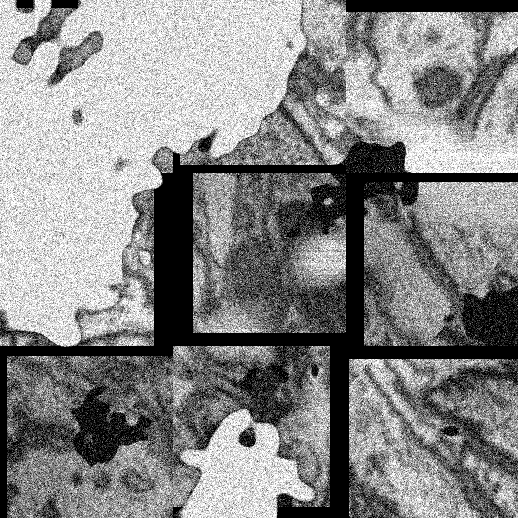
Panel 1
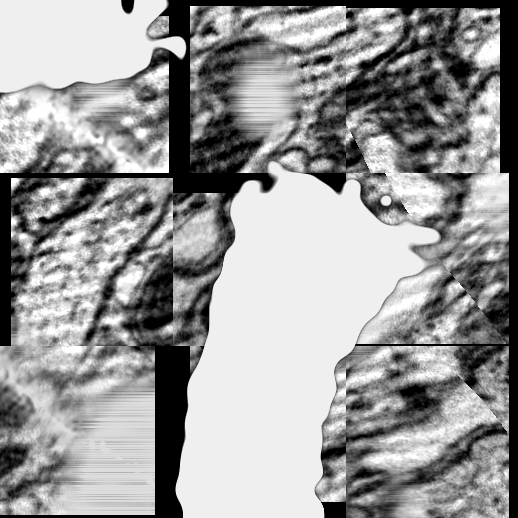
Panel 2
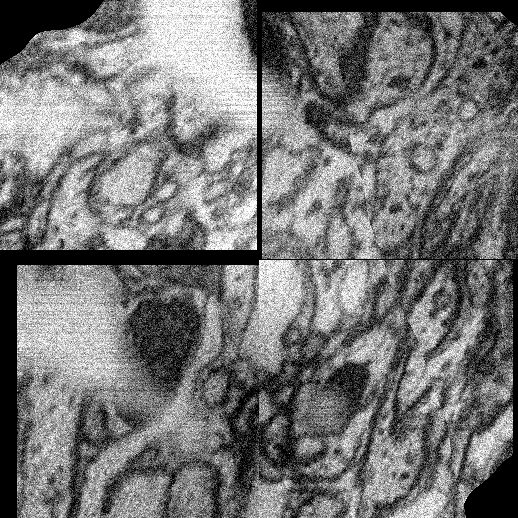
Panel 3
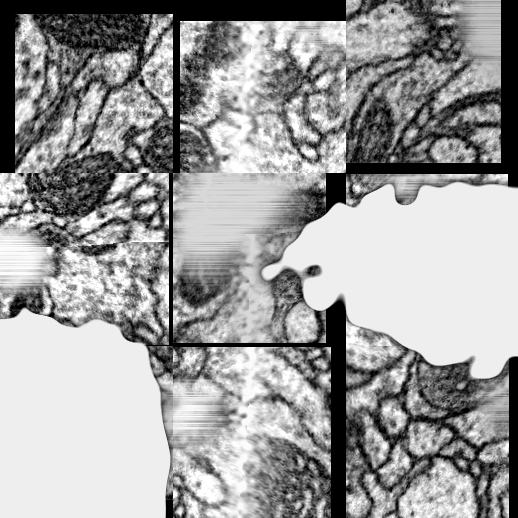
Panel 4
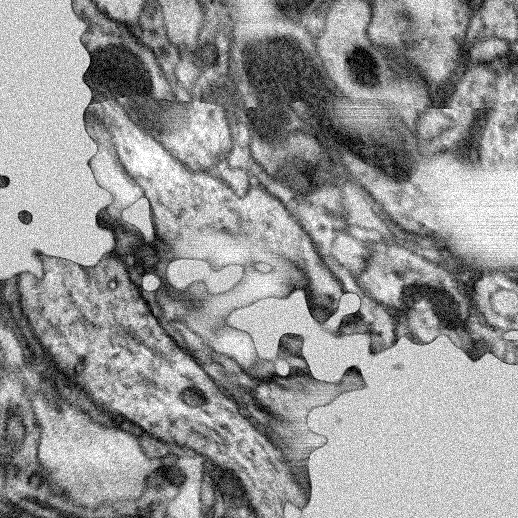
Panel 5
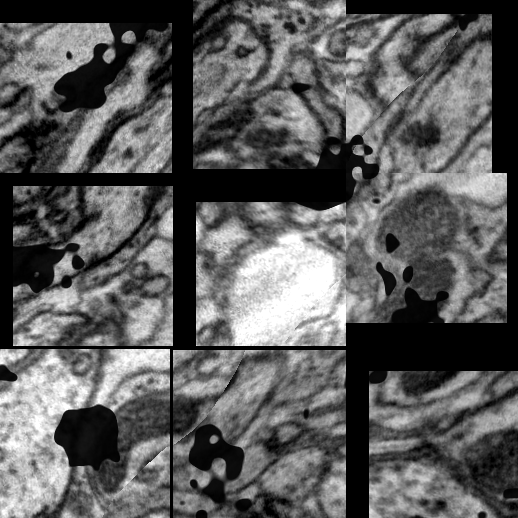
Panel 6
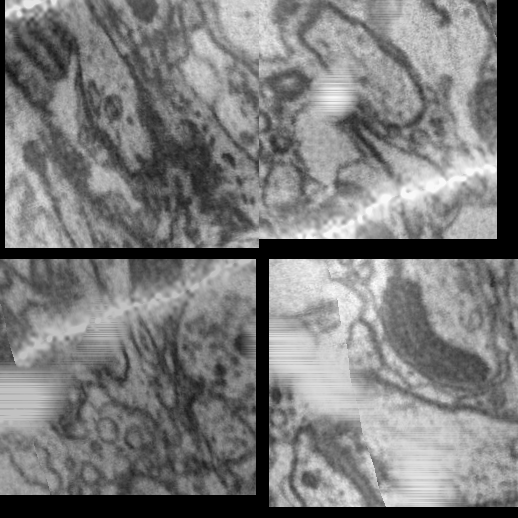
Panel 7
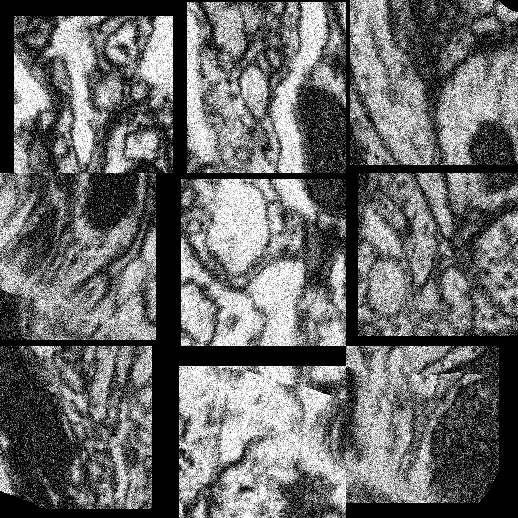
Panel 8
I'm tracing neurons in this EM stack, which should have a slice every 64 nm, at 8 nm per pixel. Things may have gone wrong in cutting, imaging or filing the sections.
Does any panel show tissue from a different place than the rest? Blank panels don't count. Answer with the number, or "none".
4

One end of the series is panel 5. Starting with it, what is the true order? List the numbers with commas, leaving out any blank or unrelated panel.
5, 1, 2, 6, 7, 3, 8

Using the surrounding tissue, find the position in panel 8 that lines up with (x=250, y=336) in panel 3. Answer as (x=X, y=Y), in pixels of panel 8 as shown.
(x=257, y=201)

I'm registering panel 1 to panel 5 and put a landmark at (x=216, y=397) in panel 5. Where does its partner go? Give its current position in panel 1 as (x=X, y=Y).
(x=380, y=419)

